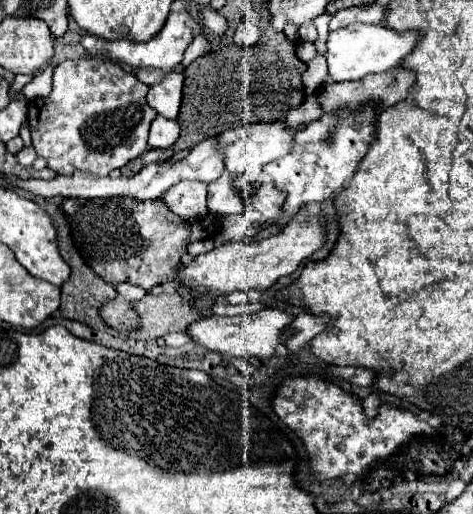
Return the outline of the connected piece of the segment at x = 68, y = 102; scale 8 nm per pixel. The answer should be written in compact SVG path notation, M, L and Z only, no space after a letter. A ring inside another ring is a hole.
M63 60L55 68L51 94L29 102L29 126L37 156L45 158L57 174L85 170L107 176L113 168L125 166L147 150L149 126L157 116L147 104L147 88L111 62Z

